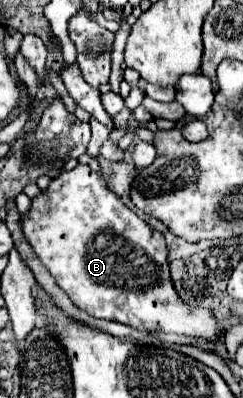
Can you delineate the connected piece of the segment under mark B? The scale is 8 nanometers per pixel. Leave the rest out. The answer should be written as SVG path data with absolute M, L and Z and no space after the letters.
M77 165L71 171L63 171L57 179L51 179L47 189L31 199L29 211L23 215L23 233L73 305L91 317L117 321L145 333L177 333L205 339L219 337L217 321L209 309L189 307L177 297L177 291L169 279L163 235L127 209L123 201L107 189L101 175L87 165Z

